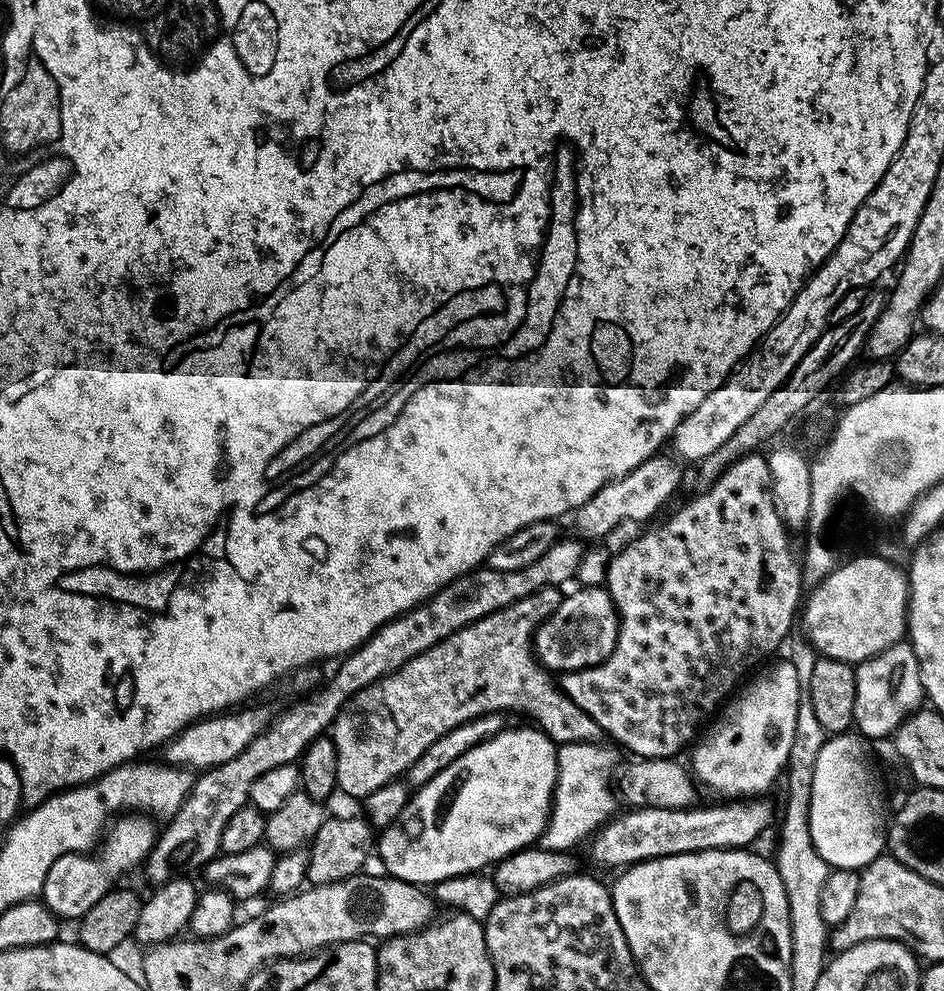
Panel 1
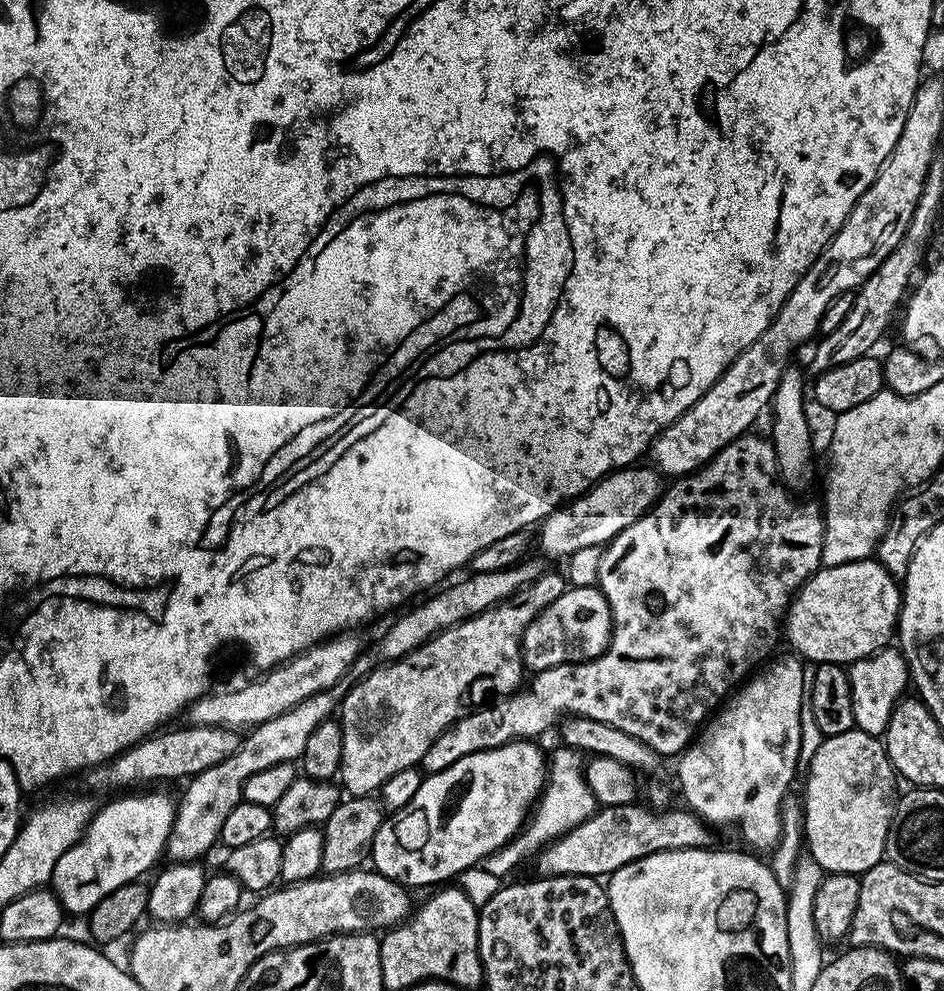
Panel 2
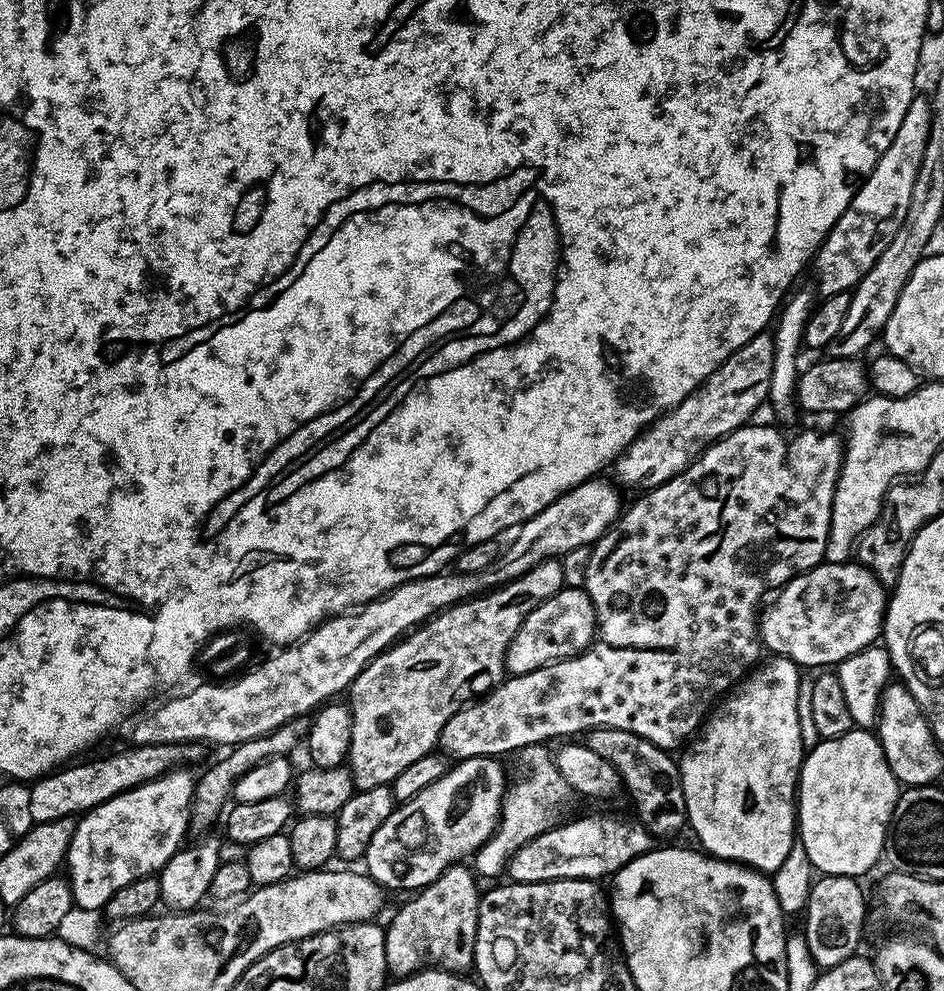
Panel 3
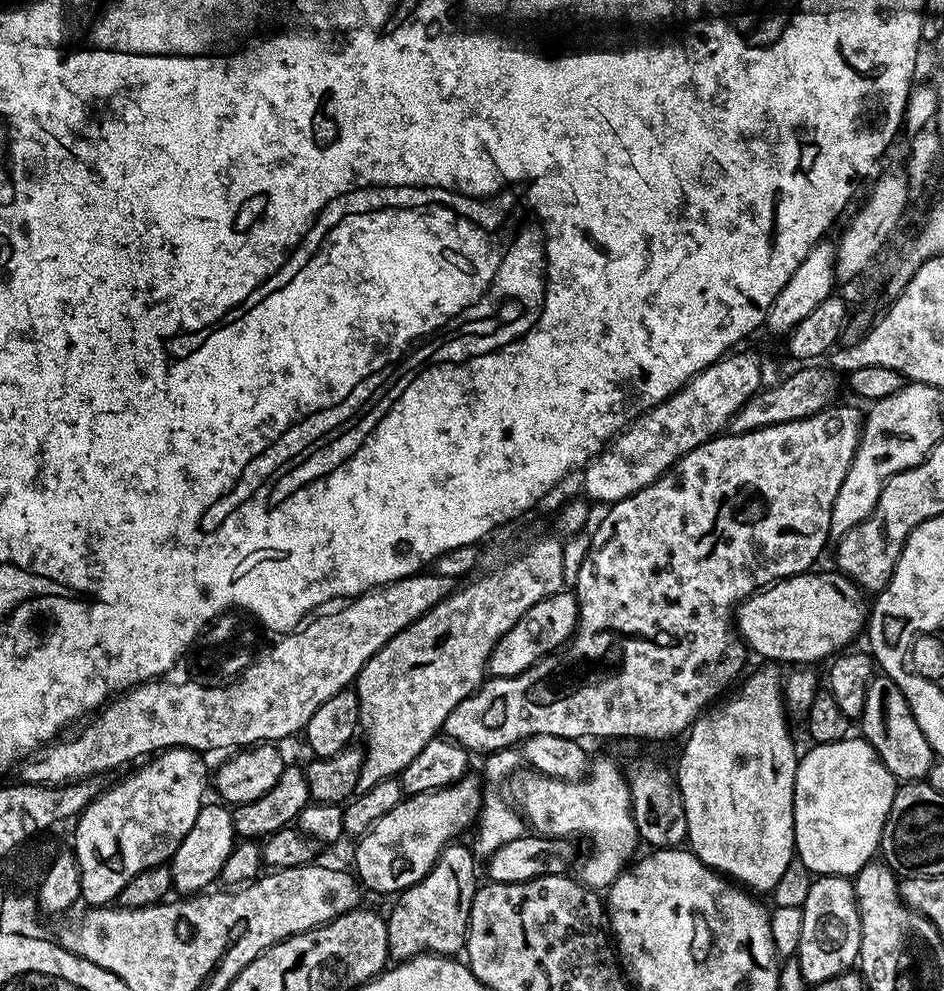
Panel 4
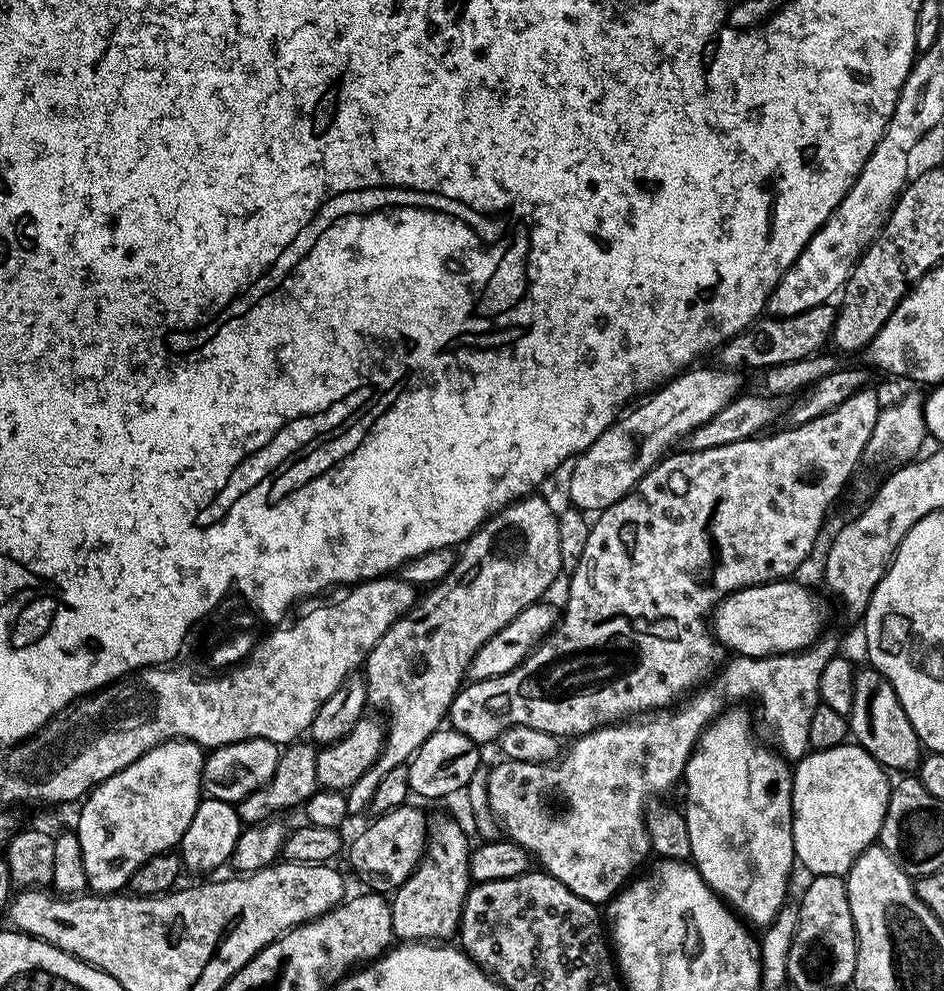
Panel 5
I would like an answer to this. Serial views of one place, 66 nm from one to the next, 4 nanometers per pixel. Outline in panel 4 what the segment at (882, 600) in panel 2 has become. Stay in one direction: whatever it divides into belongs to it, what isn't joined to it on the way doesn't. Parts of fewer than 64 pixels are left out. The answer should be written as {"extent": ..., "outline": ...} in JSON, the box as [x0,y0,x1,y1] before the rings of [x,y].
{"extent":[734,570,866,666],"outline":[[[839,570],[816,571],[777,580],[740,601],[734,613],[736,630],[755,655],[781,665],[812,666],[815,660],[827,661],[843,653],[859,632],[861,635],[866,624],[865,593]]]}

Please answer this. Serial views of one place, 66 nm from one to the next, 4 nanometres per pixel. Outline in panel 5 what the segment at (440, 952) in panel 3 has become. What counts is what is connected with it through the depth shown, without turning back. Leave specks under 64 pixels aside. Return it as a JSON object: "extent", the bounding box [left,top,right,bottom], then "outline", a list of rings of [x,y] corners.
{"extent":[391,820,470,942],"outline":[[[440,820],[431,825],[424,841],[424,855],[400,888],[391,893],[392,934],[400,942],[448,942],[459,933],[470,877],[470,843],[456,820]]]}

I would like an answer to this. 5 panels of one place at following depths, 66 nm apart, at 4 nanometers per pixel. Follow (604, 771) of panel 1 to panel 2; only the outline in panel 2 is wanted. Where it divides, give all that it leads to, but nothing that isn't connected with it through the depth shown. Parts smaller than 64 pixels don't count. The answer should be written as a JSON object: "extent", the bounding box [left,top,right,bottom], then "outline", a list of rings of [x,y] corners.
{"extent":[482,746,598,875],"outline":[[[567,746],[559,747],[550,752],[548,779],[530,819],[517,832],[513,840],[509,840],[501,848],[494,850],[482,861],[482,868],[485,868],[490,875],[510,875],[528,855],[529,859],[547,844],[551,844],[558,837],[566,835],[574,826],[586,822],[598,811],[597,800],[584,778],[581,753]]]}

